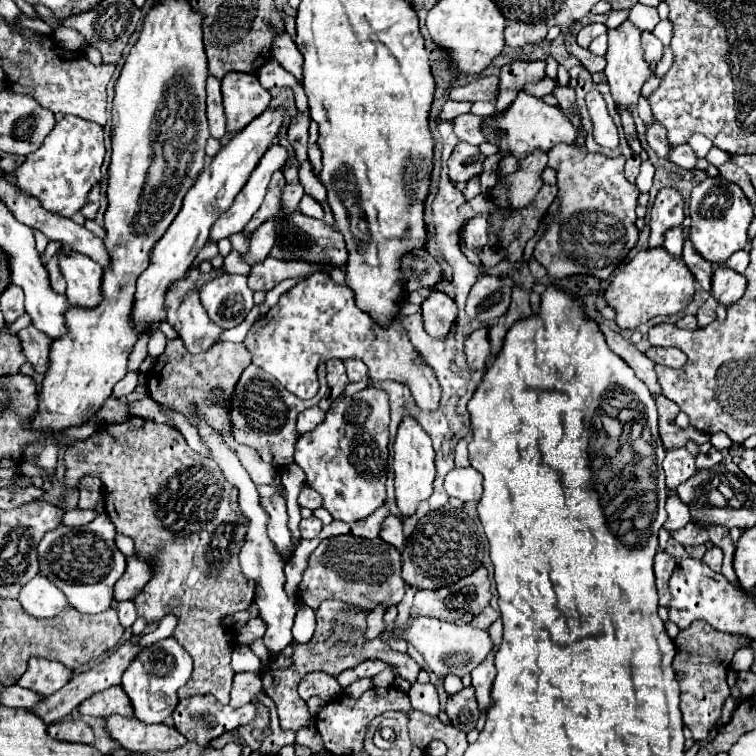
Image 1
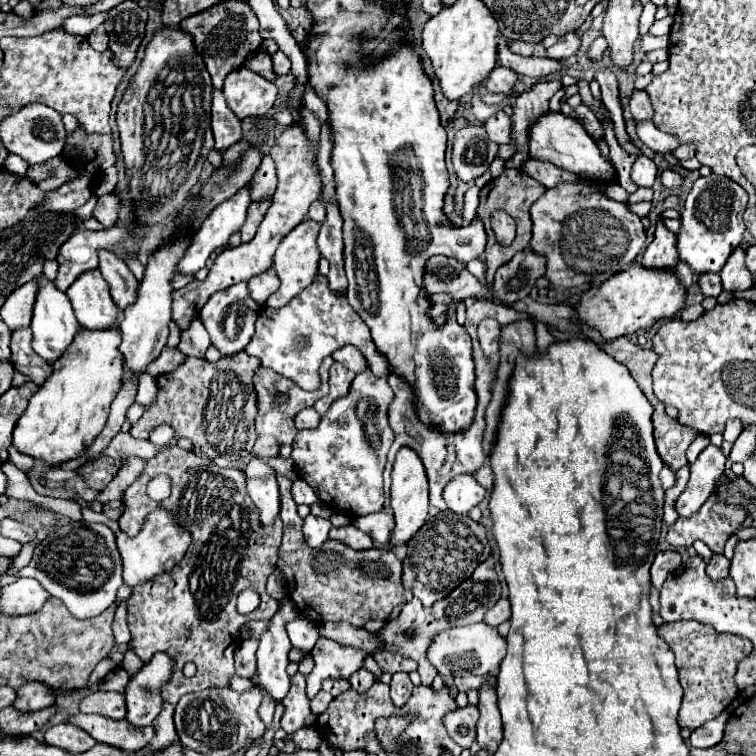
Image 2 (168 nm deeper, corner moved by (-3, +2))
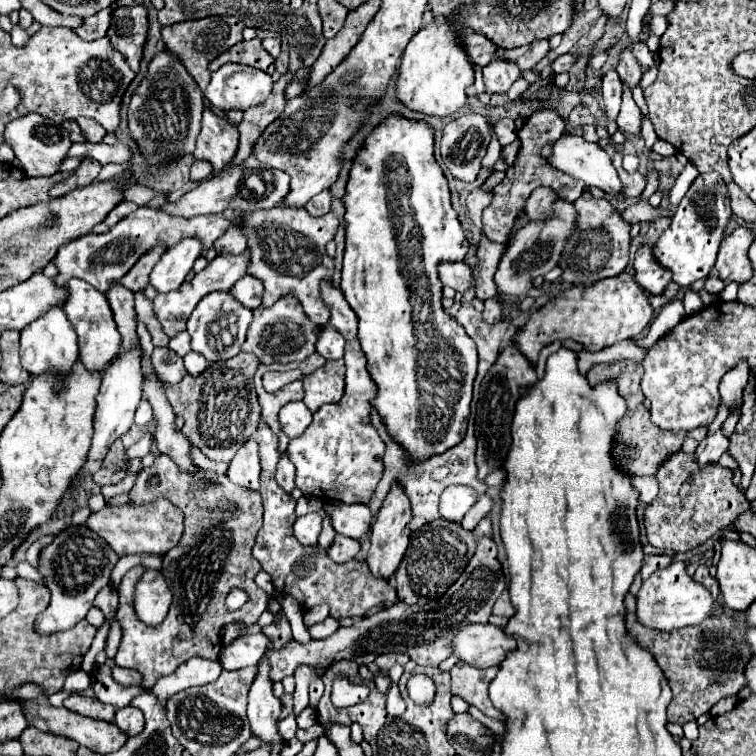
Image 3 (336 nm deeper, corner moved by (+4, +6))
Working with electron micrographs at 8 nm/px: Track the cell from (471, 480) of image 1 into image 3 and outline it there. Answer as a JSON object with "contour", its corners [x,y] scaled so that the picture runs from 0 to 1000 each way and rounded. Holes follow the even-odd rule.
{"contour":[[[593,643],[582,656],[582,680],[590,688],[608,690],[614,680],[627,669],[632,653],[622,643]]]}

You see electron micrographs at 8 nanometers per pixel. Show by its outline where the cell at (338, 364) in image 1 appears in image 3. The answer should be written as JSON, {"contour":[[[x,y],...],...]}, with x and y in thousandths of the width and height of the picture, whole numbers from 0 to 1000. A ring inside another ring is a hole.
{"contour":[[[431,479],[415,495],[399,500],[402,508],[402,534],[410,545],[418,545],[431,532],[447,532],[455,519],[455,479]]]}

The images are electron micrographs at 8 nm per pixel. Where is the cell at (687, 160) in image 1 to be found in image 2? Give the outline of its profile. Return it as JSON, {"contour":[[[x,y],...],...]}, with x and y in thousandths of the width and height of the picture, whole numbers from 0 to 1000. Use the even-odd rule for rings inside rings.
{"contour":[[[840,161],[840,169],[843,169],[845,185],[872,204],[890,201],[898,193],[898,185],[893,180],[874,175],[864,161]]]}

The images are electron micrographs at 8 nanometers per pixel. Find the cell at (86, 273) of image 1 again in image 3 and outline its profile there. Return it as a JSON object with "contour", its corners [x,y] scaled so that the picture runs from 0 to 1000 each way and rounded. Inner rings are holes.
{"contour":[[[95,368],[87,376],[87,384],[90,384],[90,394],[82,407],[103,442],[106,476],[111,479],[111,484],[116,489],[135,492],[151,476],[151,471],[156,471],[156,466],[159,466],[159,442],[151,431],[151,421],[146,415],[140,392],[135,386],[124,384],[124,378],[119,378],[116,373],[108,373],[106,368]]]}

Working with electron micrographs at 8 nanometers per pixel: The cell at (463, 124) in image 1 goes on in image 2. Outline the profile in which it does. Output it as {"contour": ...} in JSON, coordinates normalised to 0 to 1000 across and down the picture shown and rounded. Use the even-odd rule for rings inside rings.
{"contour":[[[665,146],[642,161],[642,172],[644,172],[647,185],[652,185],[657,190],[676,188],[676,156]]]}

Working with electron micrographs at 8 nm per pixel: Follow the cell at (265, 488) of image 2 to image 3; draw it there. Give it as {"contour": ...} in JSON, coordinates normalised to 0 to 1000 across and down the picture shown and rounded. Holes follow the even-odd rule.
{"contour":[[[331,579],[307,606],[302,616],[302,632],[328,648],[344,646],[344,608],[341,608],[341,582]]]}

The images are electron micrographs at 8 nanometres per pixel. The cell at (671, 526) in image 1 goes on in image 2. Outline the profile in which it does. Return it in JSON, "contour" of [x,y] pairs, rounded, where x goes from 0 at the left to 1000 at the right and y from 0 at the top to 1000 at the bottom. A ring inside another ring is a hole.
{"contour":[[[938,587],[922,603],[922,608],[914,614],[914,635],[896,661],[898,683],[911,685],[930,669],[930,664],[946,648],[946,640],[959,622],[959,611],[962,611],[959,601],[954,598],[954,593],[943,587]]]}

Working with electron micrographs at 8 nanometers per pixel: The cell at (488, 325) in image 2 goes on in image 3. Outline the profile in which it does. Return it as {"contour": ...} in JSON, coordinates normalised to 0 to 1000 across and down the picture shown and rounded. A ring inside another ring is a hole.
{"contour":[[[648,394],[648,397],[640,399],[638,421],[643,423],[643,429],[656,429],[656,426],[661,426],[661,421],[664,421],[664,407],[661,407],[661,402],[656,399],[656,394]]]}

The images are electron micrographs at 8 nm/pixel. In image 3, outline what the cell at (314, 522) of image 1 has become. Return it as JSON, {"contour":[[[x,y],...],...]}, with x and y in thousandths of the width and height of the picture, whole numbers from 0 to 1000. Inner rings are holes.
{"contour":[[[418,677],[397,683],[389,690],[389,709],[402,722],[415,722],[421,717],[423,701],[426,701],[426,683]]]}

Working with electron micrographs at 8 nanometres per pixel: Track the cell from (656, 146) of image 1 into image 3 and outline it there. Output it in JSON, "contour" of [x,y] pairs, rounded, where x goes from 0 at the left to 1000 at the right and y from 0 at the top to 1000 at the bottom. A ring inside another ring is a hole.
{"contour":[[[825,63],[823,71],[820,71],[820,82],[817,82],[817,98],[820,98],[820,106],[825,114],[831,114],[833,119],[839,119],[844,111],[847,111],[847,103],[849,103],[849,90],[847,85],[841,82],[839,71],[836,71],[836,63]]]}

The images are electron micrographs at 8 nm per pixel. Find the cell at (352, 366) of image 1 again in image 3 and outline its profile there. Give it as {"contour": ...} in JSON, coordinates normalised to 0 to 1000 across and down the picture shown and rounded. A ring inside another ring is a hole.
{"contour":[[[437,429],[426,431],[426,442],[421,447],[418,466],[426,468],[431,476],[450,476],[450,474],[455,474],[452,442],[447,442],[447,437],[442,437],[442,431],[437,431]]]}

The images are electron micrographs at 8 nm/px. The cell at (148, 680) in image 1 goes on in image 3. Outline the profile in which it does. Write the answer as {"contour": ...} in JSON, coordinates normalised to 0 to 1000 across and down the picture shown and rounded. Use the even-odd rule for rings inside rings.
{"contour":[[[164,934],[153,942],[153,950],[151,950],[151,958],[164,966],[169,974],[177,974],[183,968],[188,968],[188,960],[190,960],[190,944],[185,937],[180,934]]]}

